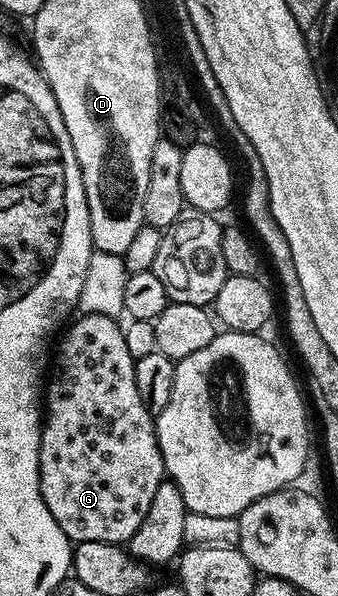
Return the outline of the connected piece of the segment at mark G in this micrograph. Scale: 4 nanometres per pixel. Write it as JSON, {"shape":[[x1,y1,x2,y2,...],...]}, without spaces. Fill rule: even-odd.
{"shape":[[80,314,78,318,62,332,61,338,54,348,53,366,50,368,49,382,45,387,45,414,41,419,43,432,39,446,41,497,45,501,45,505,49,505,49,513,53,513,53,521,57,521,57,525,61,525,61,529,72,544,85,541,105,541,123,545,131,540,133,533,137,533,137,529,141,529,141,521,145,521,145,513,149,513,149,505,153,505,153,496,157,493,157,485,165,482,163,458,159,448,159,439,155,436,155,419,152,412,148,411,145,401,141,401,141,393,137,393,136,359,129,353,129,345,125,345,123,327,115,319,104,315]]}

